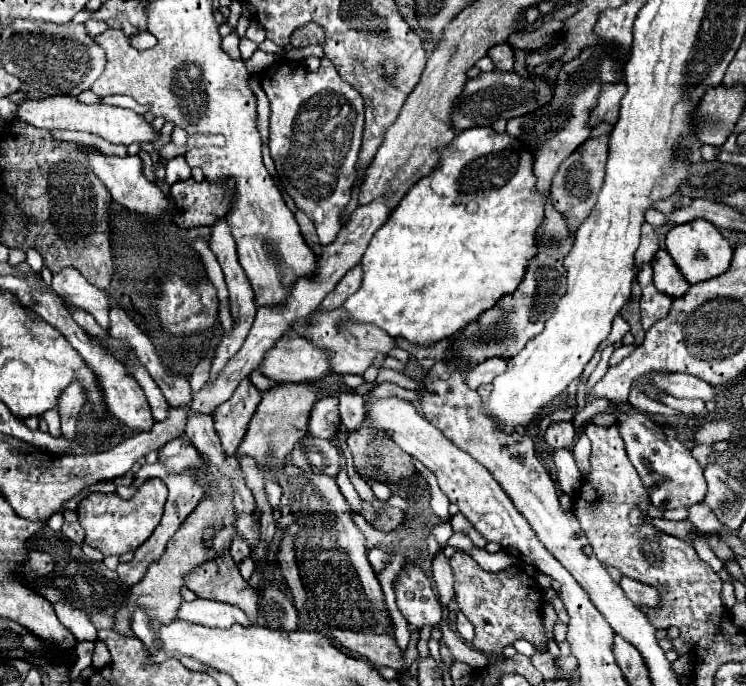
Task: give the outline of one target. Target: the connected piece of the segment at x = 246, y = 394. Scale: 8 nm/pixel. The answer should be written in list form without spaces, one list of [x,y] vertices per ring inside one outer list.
[[[245,378],[241,380],[233,396],[215,410],[215,416],[213,416],[215,430],[229,456],[235,454],[235,450],[239,448],[247,432],[249,420],[259,402],[261,402],[261,392],[253,386],[249,378]]]

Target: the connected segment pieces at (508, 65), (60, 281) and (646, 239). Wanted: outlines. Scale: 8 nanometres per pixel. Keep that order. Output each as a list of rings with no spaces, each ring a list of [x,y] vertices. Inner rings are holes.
[[[497,44],[493,48],[489,48],[487,56],[493,60],[497,70],[513,70],[513,48],[509,44]]]
[[[65,268],[53,274],[53,290],[73,306],[93,314],[103,330],[109,328],[109,304],[113,304],[113,300],[107,292],[89,284],[75,268]]]
[[[643,224],[643,232],[641,232],[641,244],[635,252],[635,264],[637,268],[641,270],[643,264],[649,264],[655,256],[655,252],[659,250],[659,240],[657,240],[657,234],[655,234],[655,228],[651,224]]]

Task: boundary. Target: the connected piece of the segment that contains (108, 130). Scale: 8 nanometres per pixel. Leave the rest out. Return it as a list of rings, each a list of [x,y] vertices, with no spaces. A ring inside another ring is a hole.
[[[47,96],[43,100],[25,100],[19,104],[15,114],[17,118],[45,130],[75,130],[75,132],[89,132],[95,134],[111,144],[153,144],[159,140],[159,130],[153,130],[143,116],[135,114],[127,108],[107,106],[107,104],[83,104],[75,96]]]

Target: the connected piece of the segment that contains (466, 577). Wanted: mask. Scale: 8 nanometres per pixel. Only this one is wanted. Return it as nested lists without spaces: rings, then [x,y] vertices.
[[[457,550],[451,556],[449,564],[455,578],[455,600],[459,604],[459,610],[475,626],[475,638],[471,642],[473,648],[495,658],[503,658],[505,646],[511,646],[515,640],[525,638],[537,650],[547,652],[547,638],[543,634],[545,590],[537,584],[533,576],[517,566],[507,566],[505,570],[495,574],[485,572],[463,550]]]

